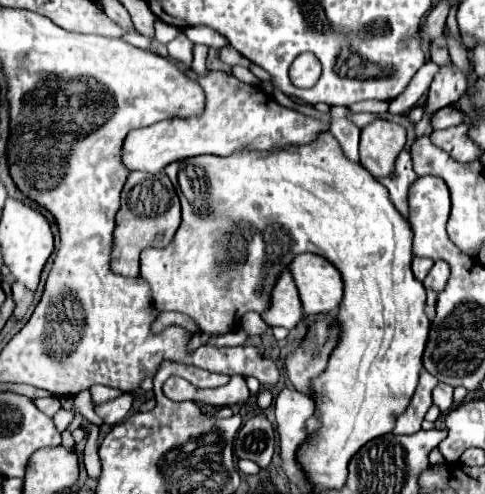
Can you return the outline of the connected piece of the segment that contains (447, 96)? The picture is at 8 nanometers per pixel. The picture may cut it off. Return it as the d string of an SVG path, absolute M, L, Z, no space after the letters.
M441 67L437 77L431 83L427 101L425 101L425 113L423 119L415 125L415 139L421 139L425 135L433 133L433 125L431 125L431 117L435 111L457 103L465 91L465 75L455 67Z

